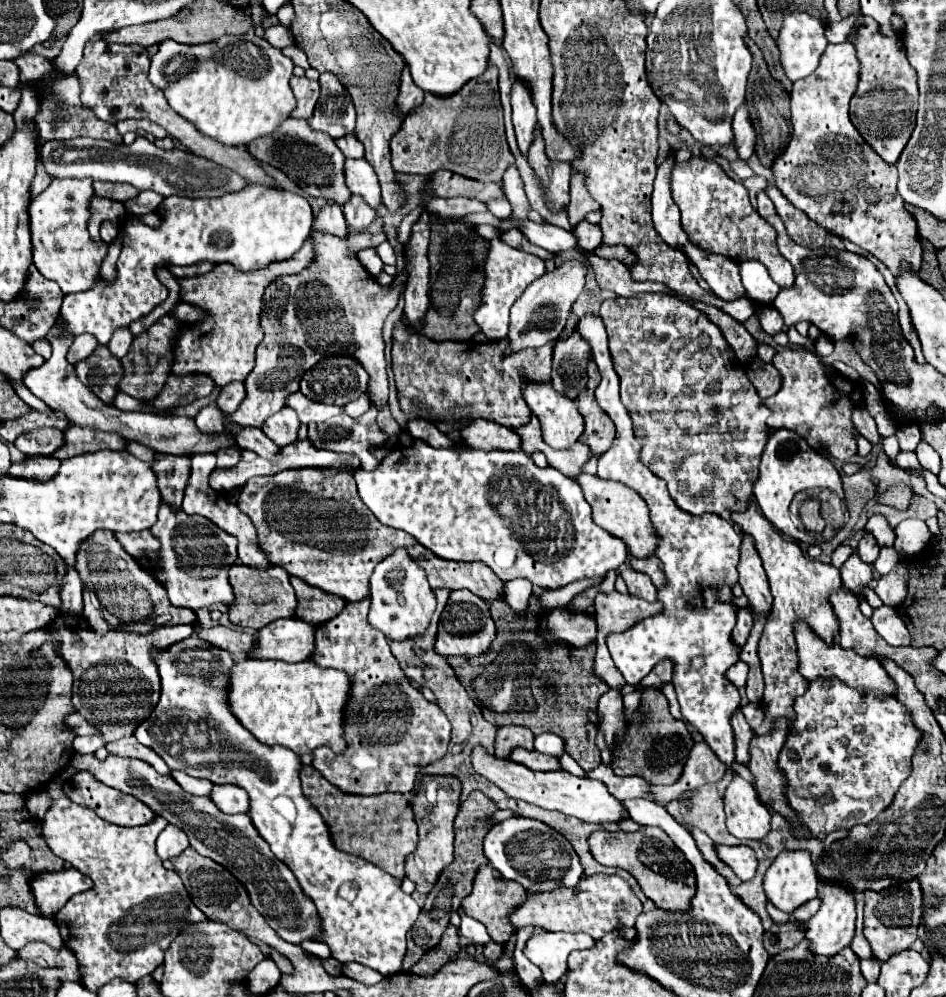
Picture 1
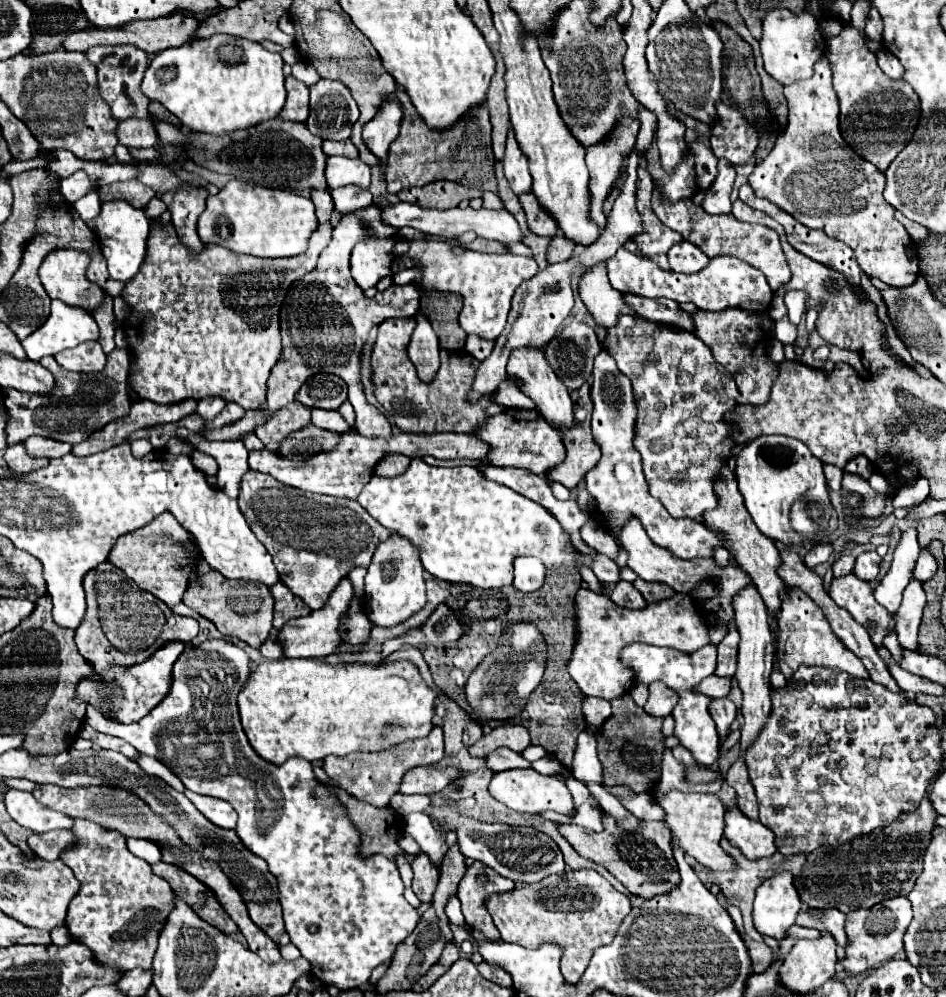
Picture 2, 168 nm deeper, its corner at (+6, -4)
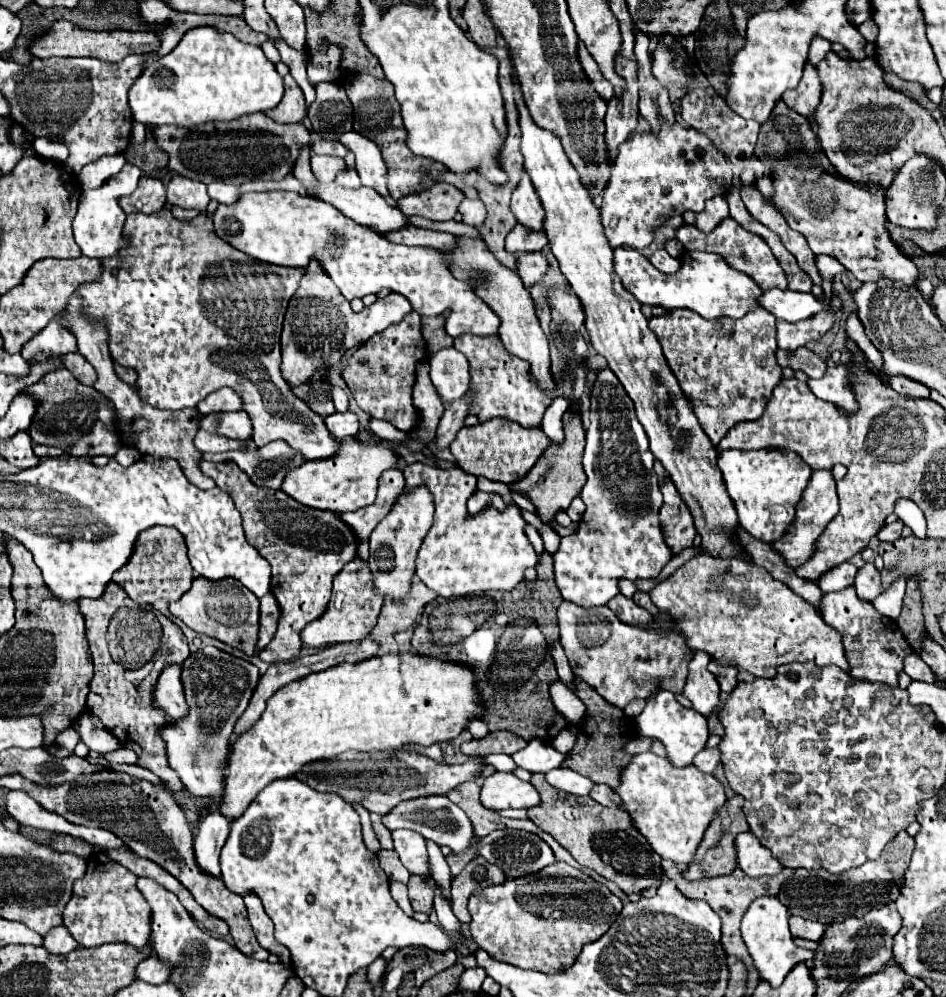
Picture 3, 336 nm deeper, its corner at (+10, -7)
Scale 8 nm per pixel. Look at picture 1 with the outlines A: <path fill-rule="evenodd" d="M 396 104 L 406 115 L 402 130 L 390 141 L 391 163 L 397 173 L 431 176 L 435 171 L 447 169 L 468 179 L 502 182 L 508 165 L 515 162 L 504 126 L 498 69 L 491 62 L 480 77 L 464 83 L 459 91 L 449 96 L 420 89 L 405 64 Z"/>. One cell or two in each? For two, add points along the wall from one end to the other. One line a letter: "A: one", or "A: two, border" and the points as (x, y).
A: two, border (426, 92), (423, 100), (406, 115)

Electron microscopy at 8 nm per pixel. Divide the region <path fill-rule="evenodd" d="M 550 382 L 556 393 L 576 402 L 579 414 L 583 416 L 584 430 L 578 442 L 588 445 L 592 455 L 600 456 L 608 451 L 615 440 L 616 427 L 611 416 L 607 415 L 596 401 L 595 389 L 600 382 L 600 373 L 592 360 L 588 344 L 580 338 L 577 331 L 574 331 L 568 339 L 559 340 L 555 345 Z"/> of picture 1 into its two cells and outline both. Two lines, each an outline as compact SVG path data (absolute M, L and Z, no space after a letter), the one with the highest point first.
M577 331L568 339L559 340L555 345L550 375L555 392L568 400L576 401L587 385L586 367L590 360L590 348Z
M593 360L588 361L586 371L587 385L575 401L584 420L583 434L580 435L578 442L588 445L592 455L600 456L610 449L615 440L616 427L611 416L607 415L596 401L595 389L600 382L600 373Z

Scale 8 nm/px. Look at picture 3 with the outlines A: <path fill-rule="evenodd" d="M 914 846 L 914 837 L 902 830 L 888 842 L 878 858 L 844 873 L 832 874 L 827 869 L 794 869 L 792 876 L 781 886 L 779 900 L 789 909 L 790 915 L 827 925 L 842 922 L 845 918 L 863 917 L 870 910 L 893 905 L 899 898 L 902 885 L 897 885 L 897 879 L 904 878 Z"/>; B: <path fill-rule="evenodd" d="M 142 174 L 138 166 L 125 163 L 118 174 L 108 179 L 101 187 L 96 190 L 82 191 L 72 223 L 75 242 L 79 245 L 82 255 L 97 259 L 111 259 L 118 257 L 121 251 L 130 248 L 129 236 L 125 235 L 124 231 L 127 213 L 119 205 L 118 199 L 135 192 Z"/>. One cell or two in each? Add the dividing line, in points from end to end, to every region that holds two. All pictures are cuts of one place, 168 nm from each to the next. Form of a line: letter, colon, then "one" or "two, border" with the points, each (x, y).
A: one
B: one

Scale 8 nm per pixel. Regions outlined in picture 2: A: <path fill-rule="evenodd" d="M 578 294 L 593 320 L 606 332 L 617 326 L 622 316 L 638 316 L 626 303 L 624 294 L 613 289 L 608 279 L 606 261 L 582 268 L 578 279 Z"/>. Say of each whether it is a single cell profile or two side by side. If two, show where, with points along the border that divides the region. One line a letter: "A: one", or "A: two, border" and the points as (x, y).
A: one

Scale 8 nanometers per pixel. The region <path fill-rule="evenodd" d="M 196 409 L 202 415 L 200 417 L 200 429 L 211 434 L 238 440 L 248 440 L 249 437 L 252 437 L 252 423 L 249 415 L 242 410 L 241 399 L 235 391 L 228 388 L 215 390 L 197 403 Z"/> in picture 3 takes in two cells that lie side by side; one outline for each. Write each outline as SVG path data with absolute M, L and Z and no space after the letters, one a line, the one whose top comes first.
M220 388L197 403L196 409L201 415L235 412L242 410L242 403L235 391L228 388Z
M243 410L202 415L200 429L238 440L248 440L252 437L252 423Z

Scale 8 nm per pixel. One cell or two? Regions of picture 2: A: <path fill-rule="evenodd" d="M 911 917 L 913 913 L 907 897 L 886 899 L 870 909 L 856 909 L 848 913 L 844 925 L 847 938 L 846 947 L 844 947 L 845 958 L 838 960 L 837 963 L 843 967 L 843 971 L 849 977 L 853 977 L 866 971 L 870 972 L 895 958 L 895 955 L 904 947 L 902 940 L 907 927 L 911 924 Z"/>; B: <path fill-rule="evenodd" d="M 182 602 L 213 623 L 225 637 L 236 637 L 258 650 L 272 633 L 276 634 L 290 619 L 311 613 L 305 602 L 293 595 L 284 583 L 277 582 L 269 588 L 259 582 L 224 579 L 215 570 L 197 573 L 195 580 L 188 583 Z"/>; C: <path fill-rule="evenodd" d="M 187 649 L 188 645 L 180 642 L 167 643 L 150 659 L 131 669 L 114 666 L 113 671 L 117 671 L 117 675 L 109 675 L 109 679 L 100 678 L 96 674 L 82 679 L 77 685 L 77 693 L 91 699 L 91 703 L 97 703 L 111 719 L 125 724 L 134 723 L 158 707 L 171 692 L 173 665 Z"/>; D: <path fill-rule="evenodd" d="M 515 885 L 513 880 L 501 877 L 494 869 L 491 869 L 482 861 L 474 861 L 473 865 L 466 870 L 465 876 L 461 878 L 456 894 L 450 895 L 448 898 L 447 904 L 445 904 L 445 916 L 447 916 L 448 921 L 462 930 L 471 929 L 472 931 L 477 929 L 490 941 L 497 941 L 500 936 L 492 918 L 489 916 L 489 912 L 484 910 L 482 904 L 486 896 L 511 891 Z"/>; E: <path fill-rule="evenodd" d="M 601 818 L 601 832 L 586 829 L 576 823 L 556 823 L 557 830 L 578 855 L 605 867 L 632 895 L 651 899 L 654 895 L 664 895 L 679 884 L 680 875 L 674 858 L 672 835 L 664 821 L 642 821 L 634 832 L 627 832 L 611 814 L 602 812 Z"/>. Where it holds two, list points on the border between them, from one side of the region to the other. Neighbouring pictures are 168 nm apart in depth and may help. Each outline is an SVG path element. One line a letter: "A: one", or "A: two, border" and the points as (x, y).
A: one
B: two, border (270, 588), (269, 594), (273, 600), (271, 621), (273, 632)
C: one
D: two, border (456, 894), (460, 902), (463, 918), (470, 928)
E: one

